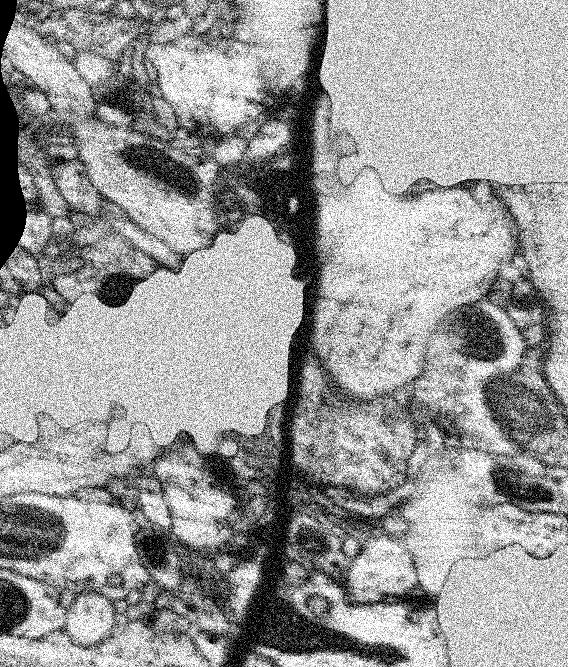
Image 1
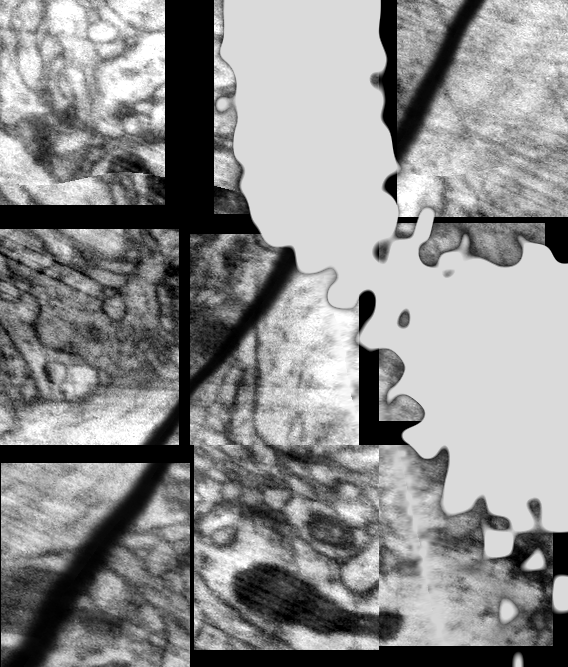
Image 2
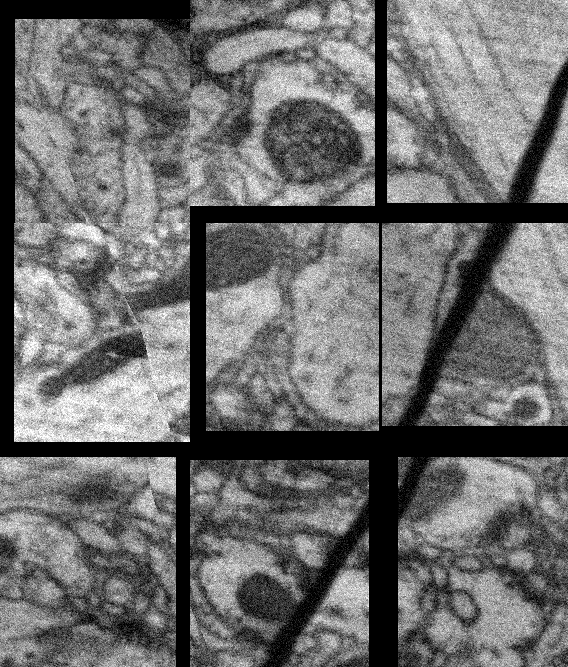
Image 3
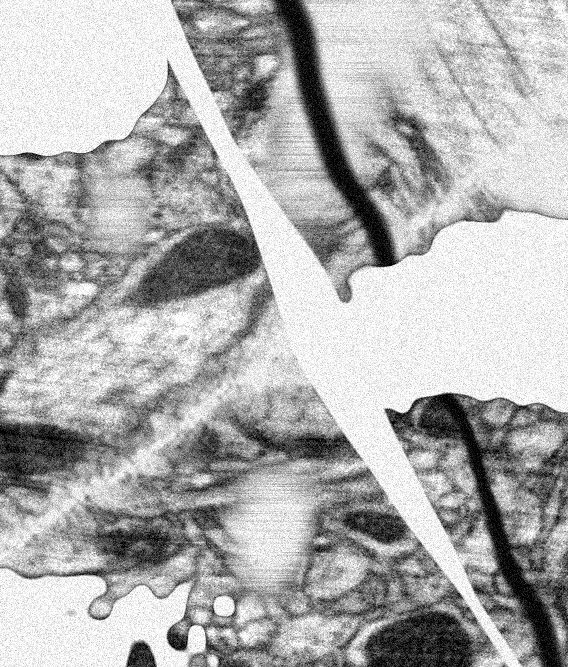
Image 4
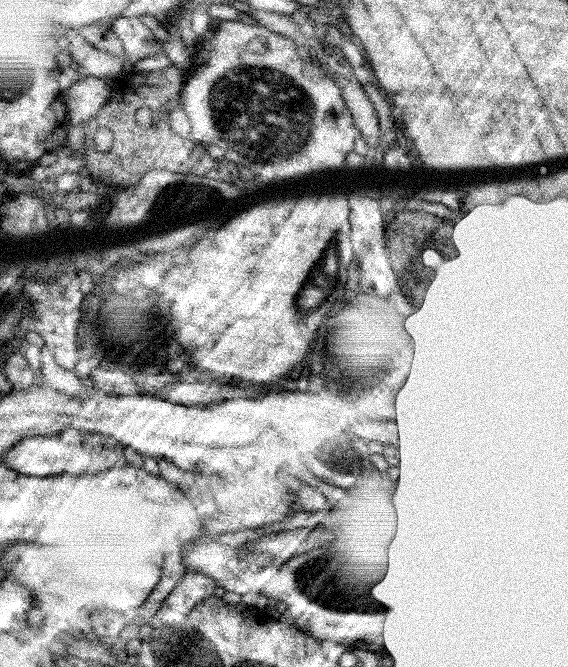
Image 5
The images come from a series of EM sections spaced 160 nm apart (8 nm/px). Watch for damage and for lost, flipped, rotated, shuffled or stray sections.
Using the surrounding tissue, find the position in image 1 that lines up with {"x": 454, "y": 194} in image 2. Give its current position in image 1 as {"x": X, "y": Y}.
{"x": 495, "y": 252}

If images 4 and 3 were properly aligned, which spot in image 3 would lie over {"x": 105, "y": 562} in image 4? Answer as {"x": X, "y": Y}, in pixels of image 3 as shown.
{"x": 126, "y": 618}

